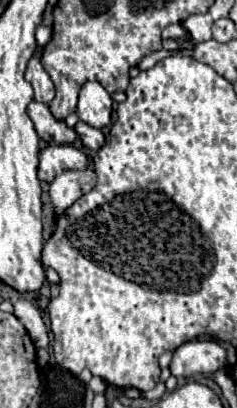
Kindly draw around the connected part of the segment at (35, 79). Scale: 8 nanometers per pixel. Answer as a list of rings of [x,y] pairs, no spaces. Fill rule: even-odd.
[[[31,57],[29,65],[27,65],[27,71],[25,71],[25,79],[33,85],[35,89],[35,101],[39,103],[49,103],[55,95],[55,87],[53,87],[53,81],[51,77],[47,75],[47,71],[43,69],[41,61],[37,57]]]

